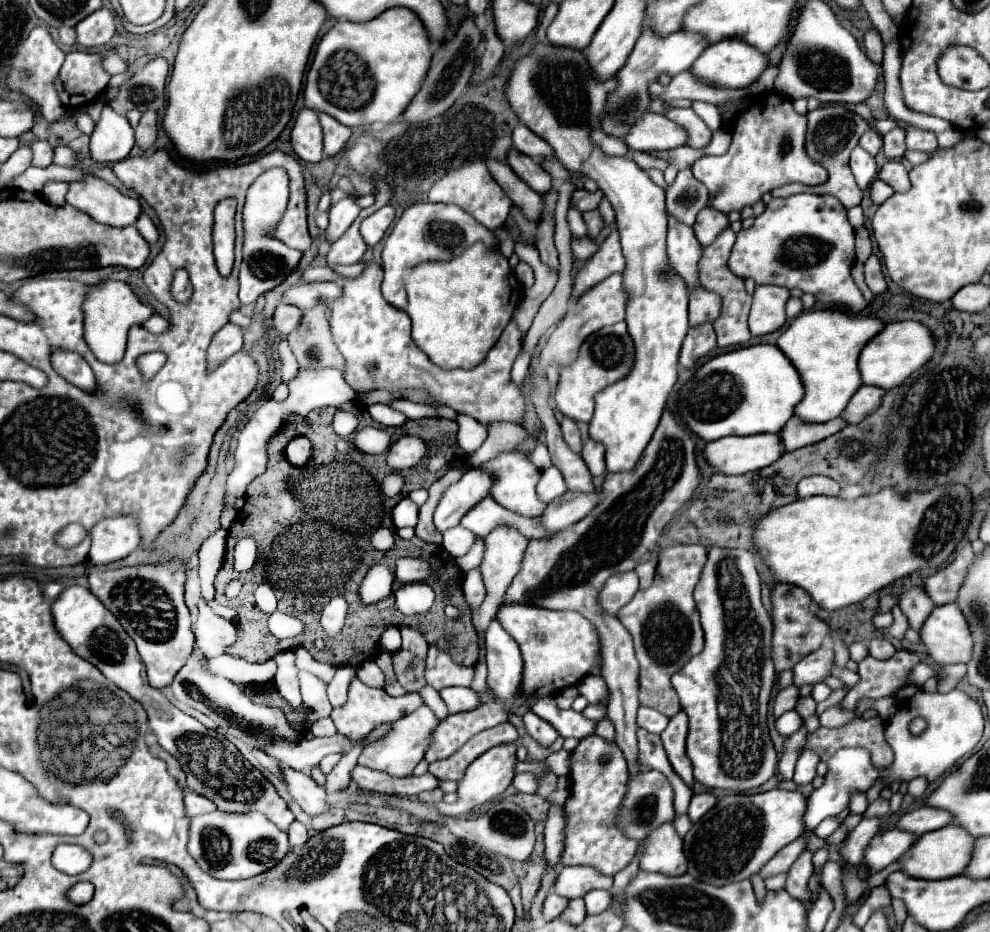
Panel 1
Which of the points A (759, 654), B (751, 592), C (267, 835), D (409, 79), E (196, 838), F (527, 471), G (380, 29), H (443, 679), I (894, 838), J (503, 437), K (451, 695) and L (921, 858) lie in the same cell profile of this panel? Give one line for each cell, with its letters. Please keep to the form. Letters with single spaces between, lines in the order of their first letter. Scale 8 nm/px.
A B
C E
D G
F
H
I
J
K
L

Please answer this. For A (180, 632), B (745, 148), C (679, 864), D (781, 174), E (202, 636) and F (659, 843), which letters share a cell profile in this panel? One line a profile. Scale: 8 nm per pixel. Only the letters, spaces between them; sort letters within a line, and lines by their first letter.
A
B D
C F
E

